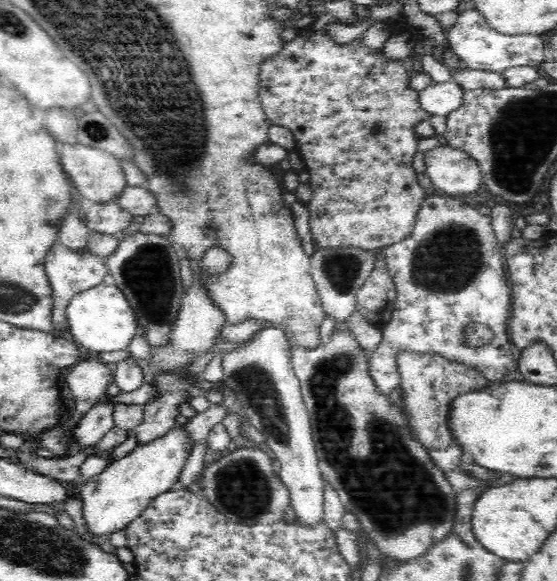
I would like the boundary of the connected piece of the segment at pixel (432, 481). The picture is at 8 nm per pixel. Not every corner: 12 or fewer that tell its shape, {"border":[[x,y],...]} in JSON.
{"border":[[335,325],[291,347],[318,467],[382,556],[454,532],[456,493]]}

